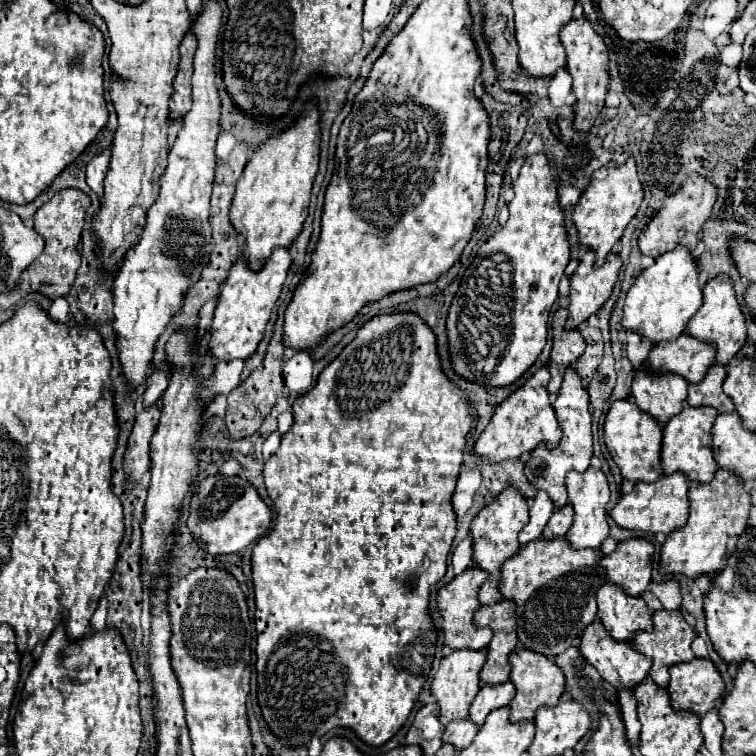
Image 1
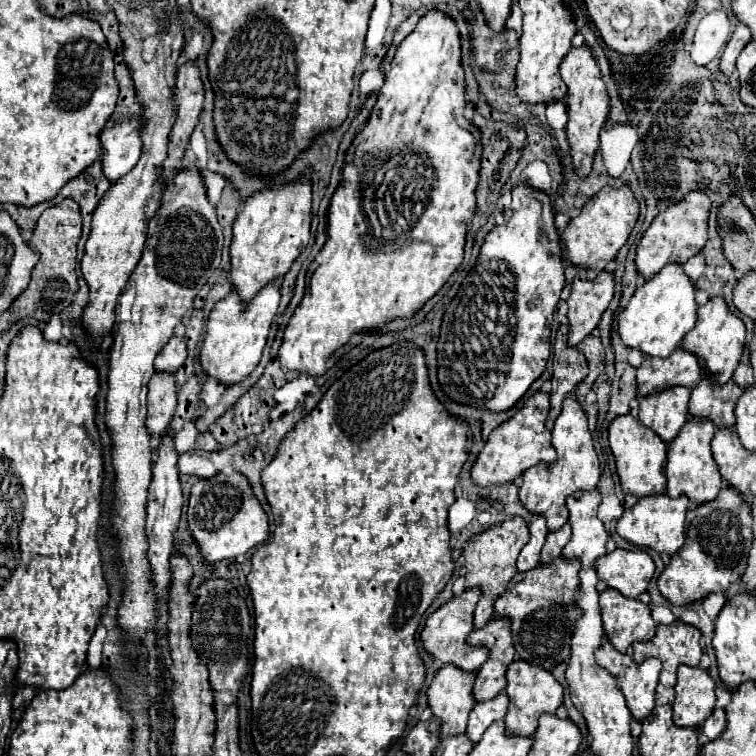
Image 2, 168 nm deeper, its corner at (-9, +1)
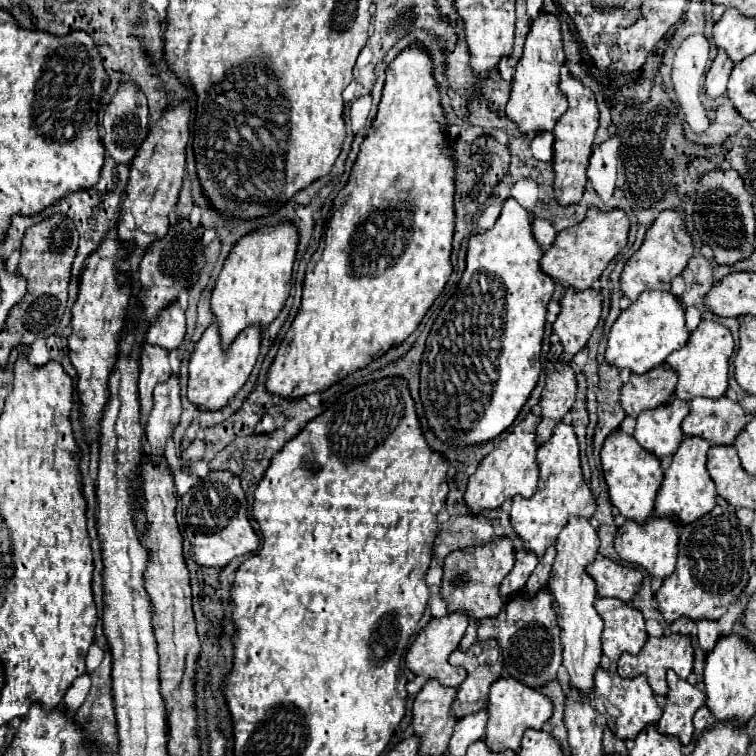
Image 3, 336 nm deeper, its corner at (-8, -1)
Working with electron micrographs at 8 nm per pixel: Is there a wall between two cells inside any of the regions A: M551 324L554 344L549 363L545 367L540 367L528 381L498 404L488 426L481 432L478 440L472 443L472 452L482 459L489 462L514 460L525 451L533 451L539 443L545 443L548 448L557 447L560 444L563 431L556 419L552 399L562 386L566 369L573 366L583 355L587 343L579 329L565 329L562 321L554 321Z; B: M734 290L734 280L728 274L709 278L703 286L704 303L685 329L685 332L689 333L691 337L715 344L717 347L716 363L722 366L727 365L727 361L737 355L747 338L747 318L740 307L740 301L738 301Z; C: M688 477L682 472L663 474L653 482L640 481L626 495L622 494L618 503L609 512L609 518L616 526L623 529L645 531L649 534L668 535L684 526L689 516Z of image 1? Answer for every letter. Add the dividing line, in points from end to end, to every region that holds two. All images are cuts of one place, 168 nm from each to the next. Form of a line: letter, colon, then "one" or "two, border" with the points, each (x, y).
A: two, border (547, 365), (550, 378), (546, 387), (552, 396)
B: one
C: one

